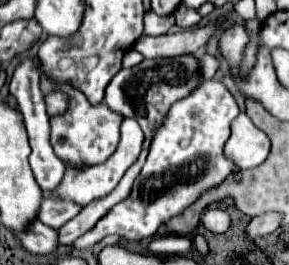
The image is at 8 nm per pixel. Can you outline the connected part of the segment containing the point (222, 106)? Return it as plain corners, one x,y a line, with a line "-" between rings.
204,81
188,97
172,103
164,123
156,129
148,159
136,177
132,193
114,205
104,219
96,223
84,237
72,243
74,249
90,249
108,235
118,235
128,241
154,237
158,227
190,207
202,193
214,189
238,167
224,155
224,145
230,137
230,125
240,109
230,91
218,81

